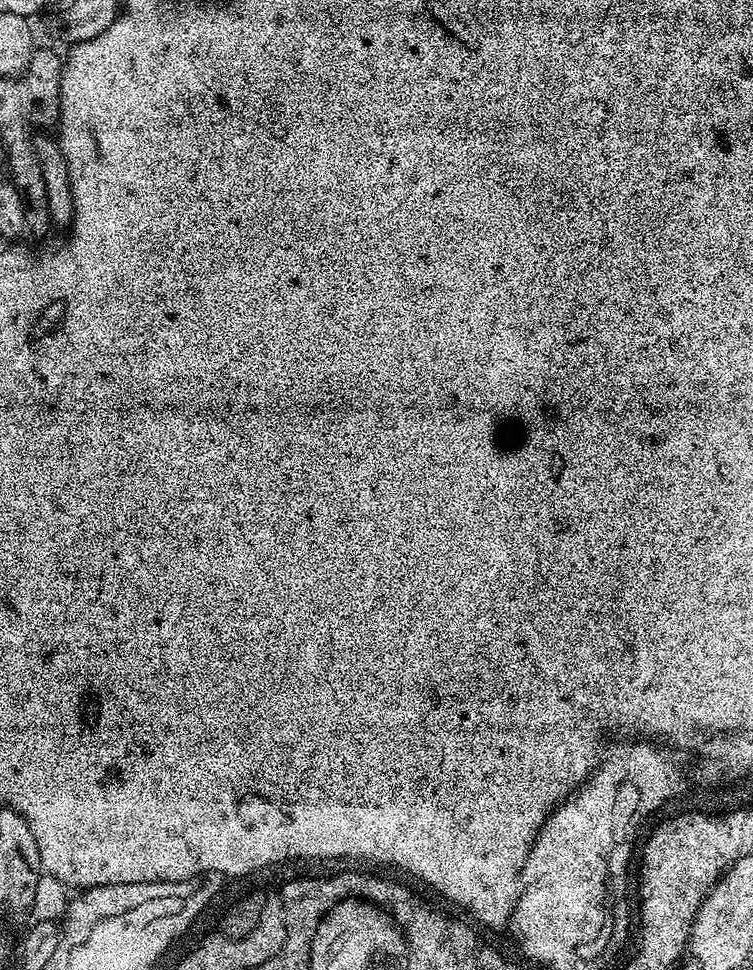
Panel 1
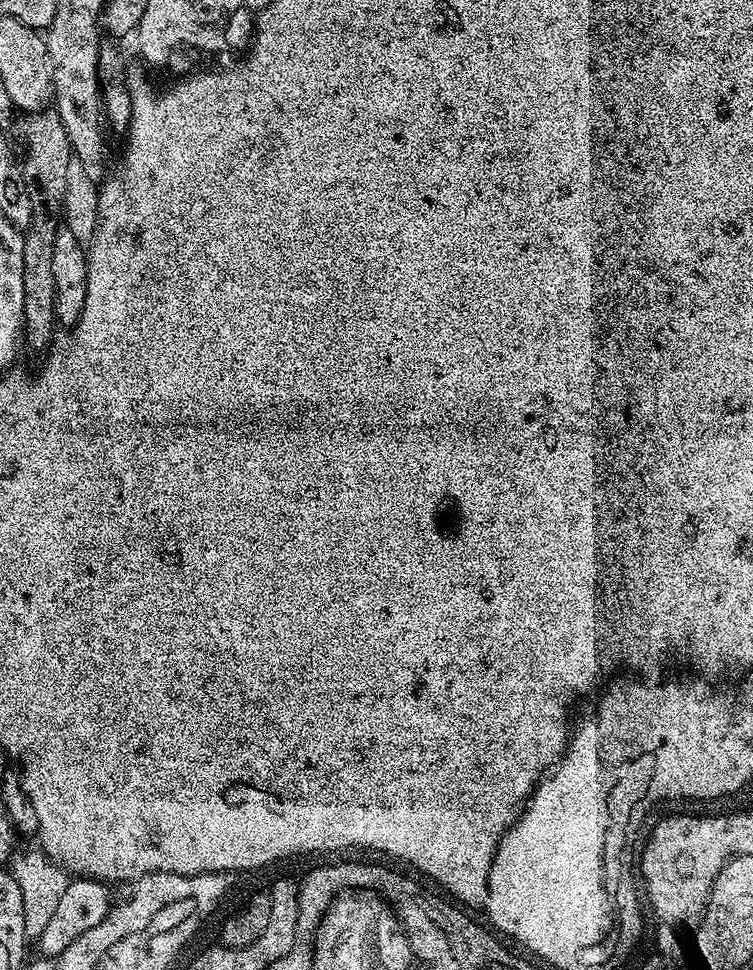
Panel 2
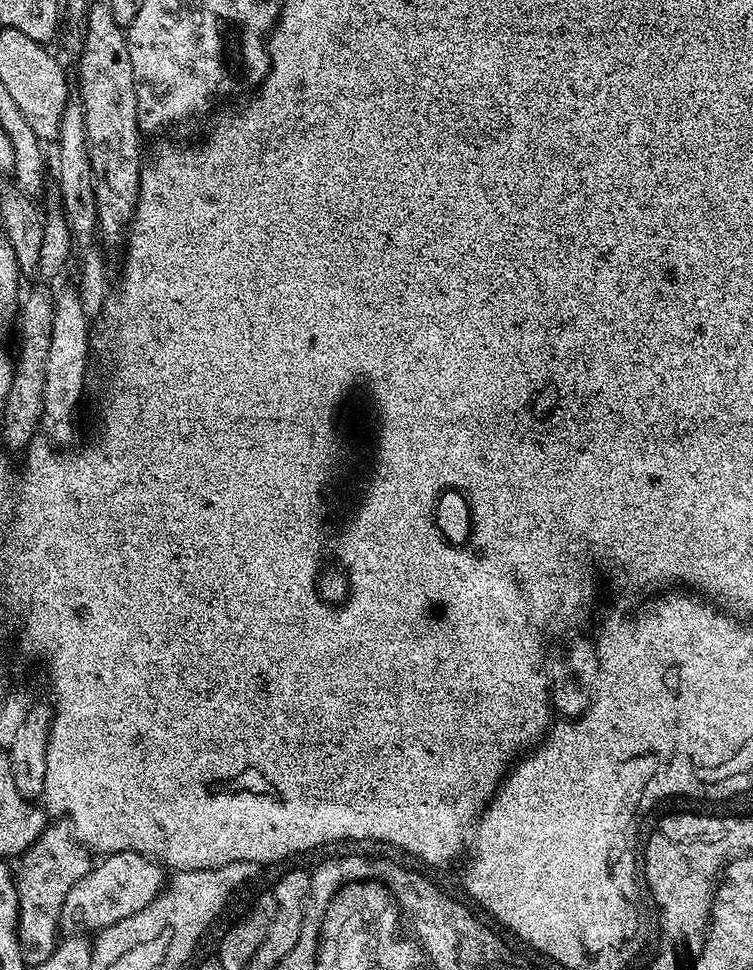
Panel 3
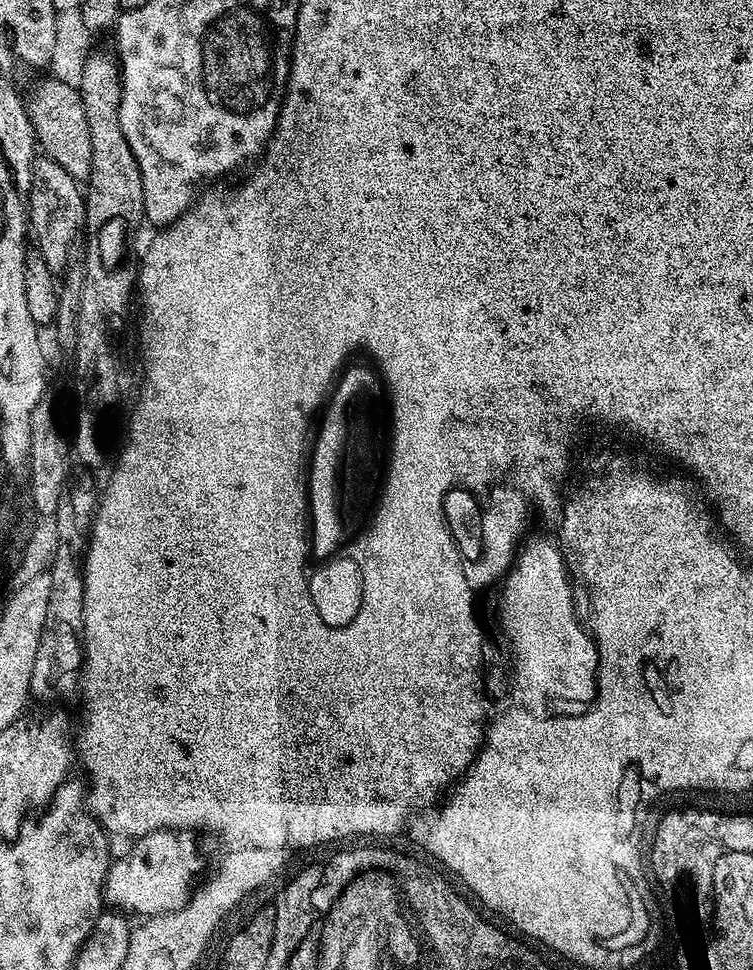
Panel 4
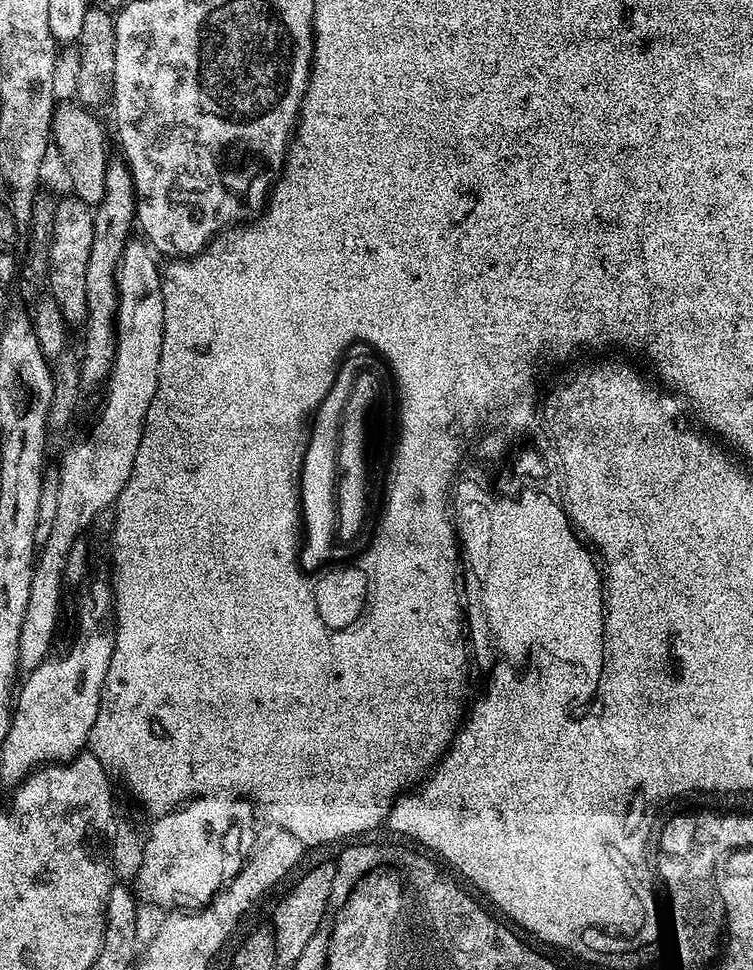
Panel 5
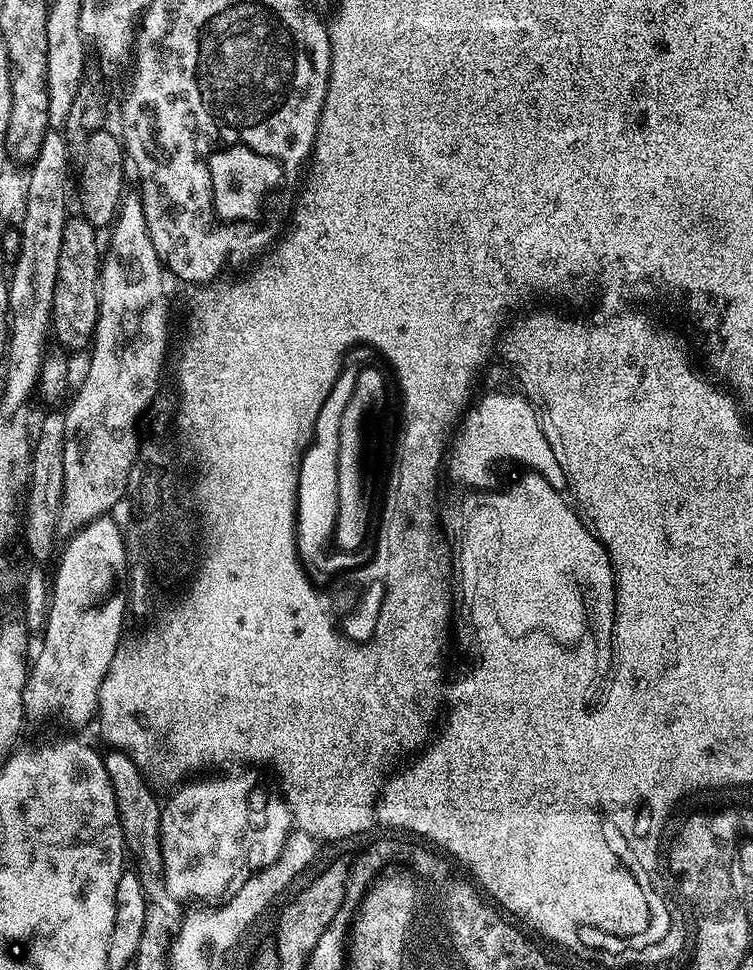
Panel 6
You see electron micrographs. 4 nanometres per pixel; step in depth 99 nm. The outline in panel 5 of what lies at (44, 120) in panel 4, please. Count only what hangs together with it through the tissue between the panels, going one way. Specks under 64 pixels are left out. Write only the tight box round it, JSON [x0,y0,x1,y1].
[51,102,110,206]

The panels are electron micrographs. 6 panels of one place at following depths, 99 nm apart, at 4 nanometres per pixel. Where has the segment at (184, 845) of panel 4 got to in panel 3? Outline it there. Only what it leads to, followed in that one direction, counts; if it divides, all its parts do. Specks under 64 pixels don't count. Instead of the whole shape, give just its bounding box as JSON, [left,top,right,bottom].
[60,852,166,934]

